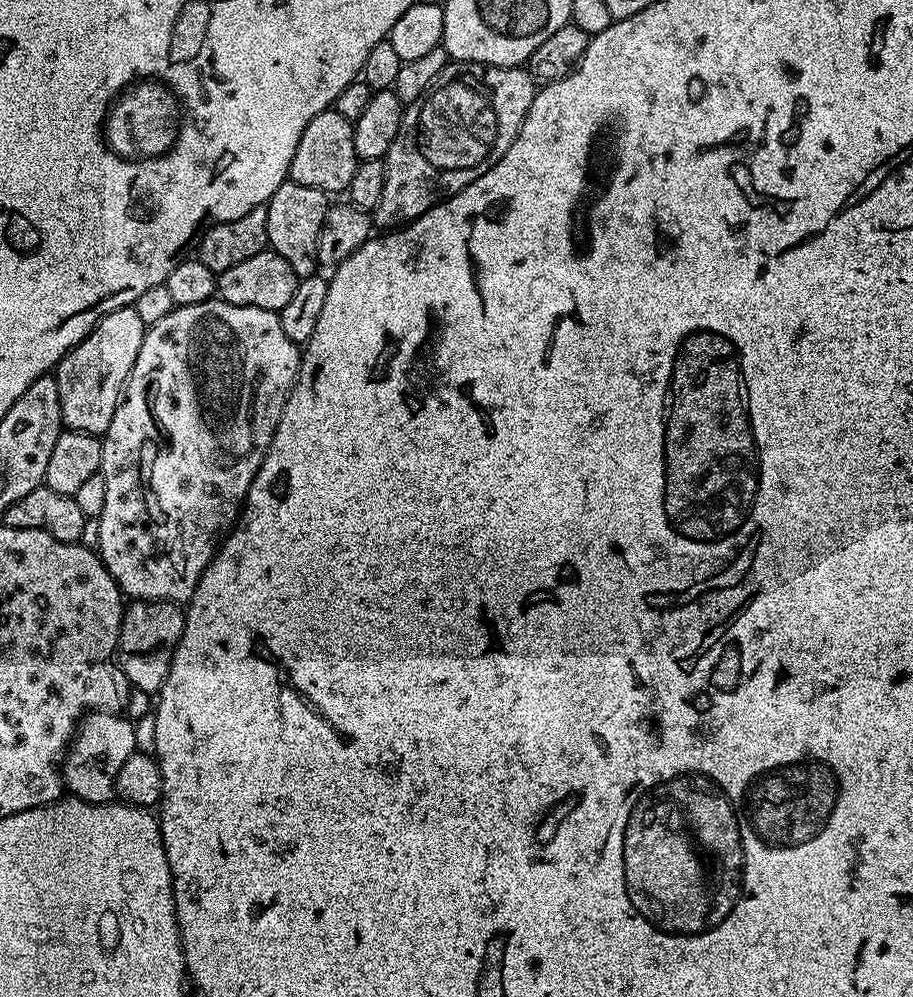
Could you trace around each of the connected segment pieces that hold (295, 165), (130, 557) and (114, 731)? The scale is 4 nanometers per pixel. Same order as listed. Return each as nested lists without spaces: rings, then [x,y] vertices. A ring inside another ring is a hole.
[[[335,107],[328,108],[322,114],[310,118],[310,126],[302,130],[298,150],[294,150],[294,158],[288,167],[290,179],[302,186],[314,186],[326,194],[347,193],[358,163],[354,150],[352,125],[353,121],[342,118],[342,114],[338,114]]]
[[[213,298],[206,302],[198,302],[194,306],[177,306],[172,309],[170,314],[166,314],[166,318],[162,318],[162,322],[154,322],[145,331],[142,350],[138,350],[138,358],[134,362],[134,370],[128,375],[128,383],[124,386],[124,394],[120,398],[120,404],[114,410],[114,418],[110,422],[108,429],[104,431],[102,437],[102,462],[100,463],[99,470],[99,475],[103,476],[106,482],[106,506],[102,506],[102,514],[98,518],[98,524],[100,524],[100,548],[98,547],[98,555],[104,561],[109,574],[114,578],[114,582],[125,597],[132,600],[191,601],[194,590],[198,586],[198,582],[202,578],[206,566],[212,561],[212,557],[215,556],[216,550],[220,547],[224,537],[232,531],[234,525],[237,523],[238,517],[244,507],[244,500],[248,497],[248,491],[254,482],[254,474],[258,474],[258,470],[262,466],[266,450],[270,446],[270,442],[276,433],[278,422],[282,418],[282,410],[286,406],[288,395],[292,393],[292,387],[296,385],[296,376],[300,372],[301,355],[301,349],[296,343],[290,338],[286,338],[286,330],[282,330],[282,322],[277,313],[270,310],[258,310],[254,306],[234,306],[233,304],[227,304],[226,301],[219,298]]]
[[[90,712],[81,719],[62,761],[65,789],[75,799],[91,804],[107,804],[116,796],[118,770],[122,770],[126,758],[136,751],[133,721],[123,720],[122,717],[114,712]]]

